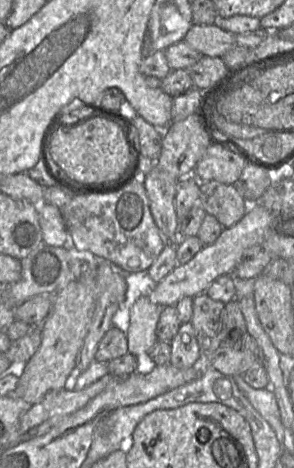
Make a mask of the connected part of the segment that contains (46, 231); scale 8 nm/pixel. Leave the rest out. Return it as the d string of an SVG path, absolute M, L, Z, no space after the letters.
M48 203L33 205L39 214L44 243L56 247L68 246L67 229L60 209Z

